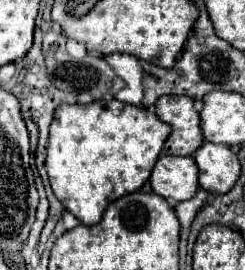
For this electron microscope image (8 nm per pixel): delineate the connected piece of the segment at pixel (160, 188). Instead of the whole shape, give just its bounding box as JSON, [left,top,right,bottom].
[150,154,198,202]

